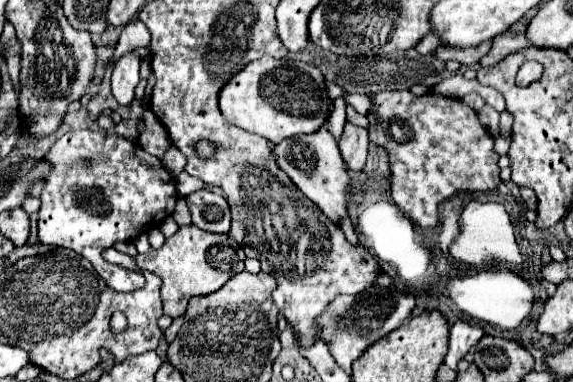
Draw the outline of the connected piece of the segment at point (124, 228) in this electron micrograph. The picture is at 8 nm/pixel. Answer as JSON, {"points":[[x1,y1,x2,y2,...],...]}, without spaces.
{"points":[[73,131,63,135,45,155,53,163,53,171,45,177,45,187,41,193,39,209,39,241,51,247,67,247,91,261,101,279,115,291,133,291,143,283,135,271,127,271,119,265,111,265,103,259,103,251,113,247,119,241,135,241,141,233,157,227,167,215,173,213,177,203,177,189,173,175,165,169,161,159,149,155,139,145,131,143,125,137,109,135,103,131]]}

